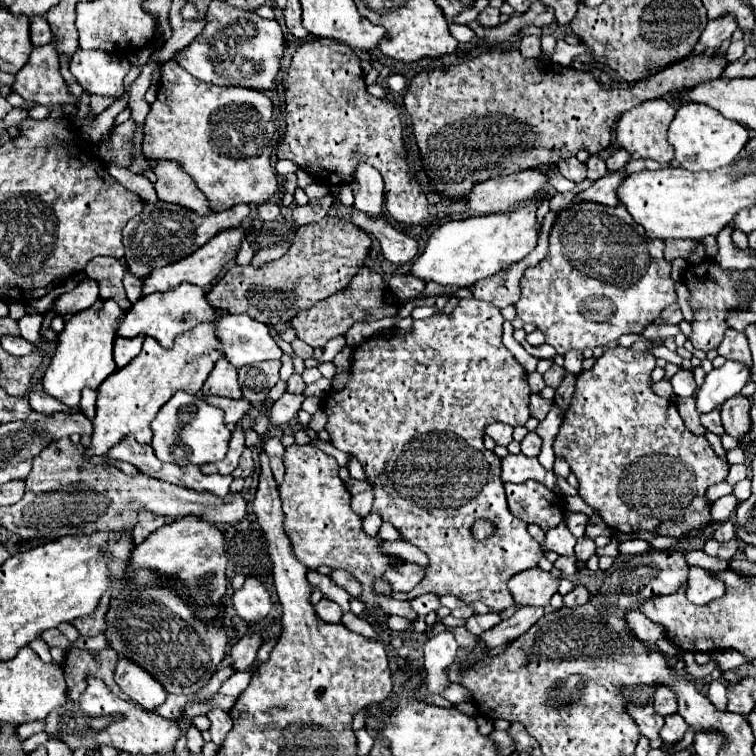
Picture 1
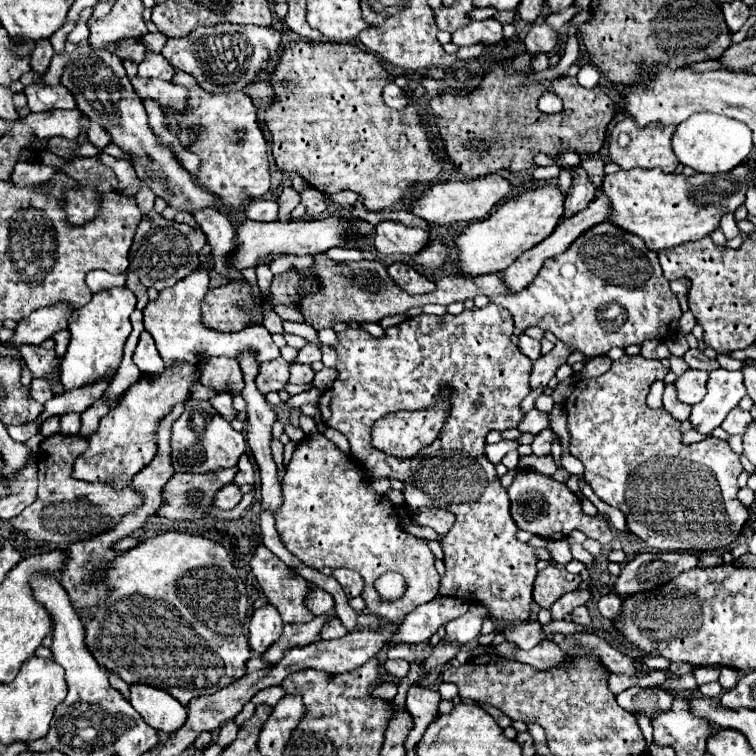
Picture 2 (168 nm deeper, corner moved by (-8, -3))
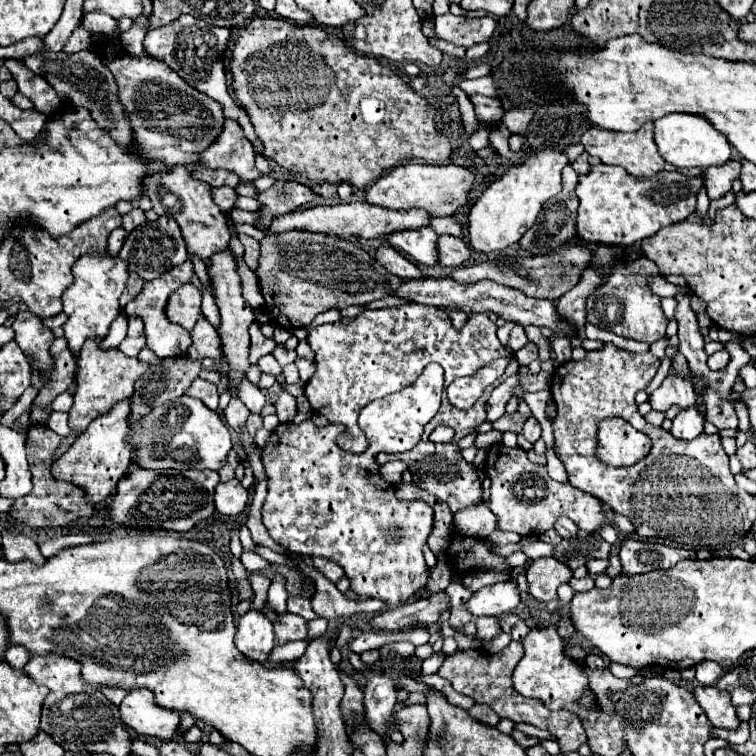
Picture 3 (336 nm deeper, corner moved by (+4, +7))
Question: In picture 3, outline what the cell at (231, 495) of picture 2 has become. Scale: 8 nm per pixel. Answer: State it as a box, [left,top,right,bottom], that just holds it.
[214,480,250,516]

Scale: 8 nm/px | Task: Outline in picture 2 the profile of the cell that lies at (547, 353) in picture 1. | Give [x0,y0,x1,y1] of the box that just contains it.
[518,334,540,360]

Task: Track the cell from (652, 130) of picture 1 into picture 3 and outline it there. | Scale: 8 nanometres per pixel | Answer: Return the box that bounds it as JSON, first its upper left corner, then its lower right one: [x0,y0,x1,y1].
[580,122,664,176]

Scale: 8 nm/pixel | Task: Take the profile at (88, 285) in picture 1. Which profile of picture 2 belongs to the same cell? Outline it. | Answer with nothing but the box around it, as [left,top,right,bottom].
[8,304,74,348]

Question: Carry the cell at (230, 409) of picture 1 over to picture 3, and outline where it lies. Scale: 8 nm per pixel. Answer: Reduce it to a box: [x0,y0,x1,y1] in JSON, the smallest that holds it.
[186,378,218,410]

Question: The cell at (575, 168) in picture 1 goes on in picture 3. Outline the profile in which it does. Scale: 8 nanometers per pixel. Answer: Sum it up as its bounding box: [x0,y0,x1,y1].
[518,166,580,254]

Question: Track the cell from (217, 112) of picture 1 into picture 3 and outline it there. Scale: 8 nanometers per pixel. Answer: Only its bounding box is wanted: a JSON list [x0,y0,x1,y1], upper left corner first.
[200,118,260,182]

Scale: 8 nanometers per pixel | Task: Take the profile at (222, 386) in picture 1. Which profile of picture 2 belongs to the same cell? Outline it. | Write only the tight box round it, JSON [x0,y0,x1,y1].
[200,358,244,392]

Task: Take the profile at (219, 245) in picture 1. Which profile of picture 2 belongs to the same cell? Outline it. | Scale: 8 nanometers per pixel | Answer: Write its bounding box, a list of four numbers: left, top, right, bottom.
[232,218,374,270]

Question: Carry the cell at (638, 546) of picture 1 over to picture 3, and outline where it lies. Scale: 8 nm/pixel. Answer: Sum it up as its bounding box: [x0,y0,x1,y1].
[554,530,610,570]

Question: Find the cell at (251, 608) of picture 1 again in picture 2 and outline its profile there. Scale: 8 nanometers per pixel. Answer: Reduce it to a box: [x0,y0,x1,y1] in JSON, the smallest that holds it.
[248,604,284,654]

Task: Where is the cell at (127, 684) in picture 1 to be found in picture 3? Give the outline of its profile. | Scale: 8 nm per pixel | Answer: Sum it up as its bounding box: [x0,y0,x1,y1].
[120,688,180,738]

